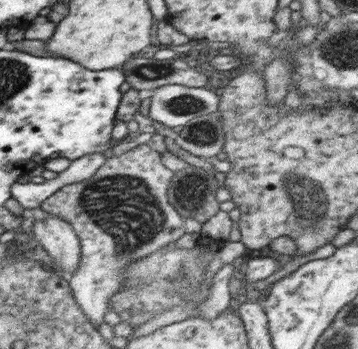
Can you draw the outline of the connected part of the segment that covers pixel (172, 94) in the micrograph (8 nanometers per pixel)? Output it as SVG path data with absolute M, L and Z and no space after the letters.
M164 85L153 90L148 117L169 128L185 126L219 109L219 92L210 89Z

